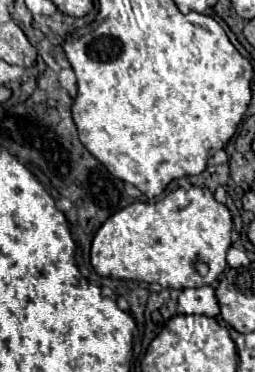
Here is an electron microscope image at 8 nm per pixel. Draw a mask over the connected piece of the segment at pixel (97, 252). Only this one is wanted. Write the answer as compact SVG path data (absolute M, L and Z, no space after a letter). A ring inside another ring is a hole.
M192 186L190 190L178 188L166 196L166 206L158 210L156 204L134 202L116 214L112 214L96 232L90 250L90 262L100 276L122 278L122 280L142 280L142 282L156 282L162 288L198 288L212 284L222 270L226 268L226 252L232 244L232 216L228 208L214 200L214 194L208 188Z

